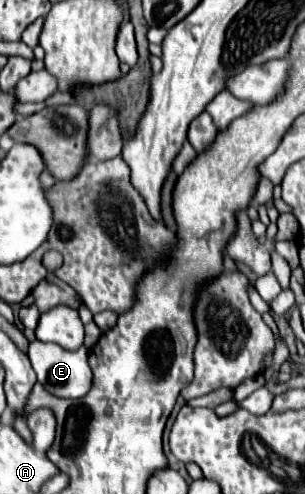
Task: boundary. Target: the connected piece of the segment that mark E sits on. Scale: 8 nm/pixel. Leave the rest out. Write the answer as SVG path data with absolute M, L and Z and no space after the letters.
M31 341L29 343L29 351L27 351L33 369L37 373L37 381L53 395L61 397L61 399L77 399L83 397L89 387L91 387L91 367L89 367L89 349L87 347L79 347L75 351L67 351L59 345L53 343L41 343L41 341Z

